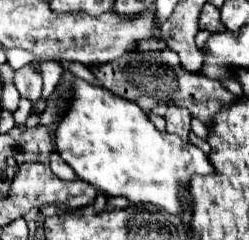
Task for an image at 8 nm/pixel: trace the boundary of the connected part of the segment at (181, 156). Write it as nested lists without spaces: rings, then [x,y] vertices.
[[[77,79],[73,83],[73,93],[73,105],[55,131],[55,145],[63,161],[73,167],[79,179],[91,183],[97,191],[111,197],[123,195],[133,205],[159,205],[167,213],[183,219],[191,209],[191,175],[215,173],[207,155],[199,147],[181,141],[177,135],[157,131],[133,101],[99,85]]]

